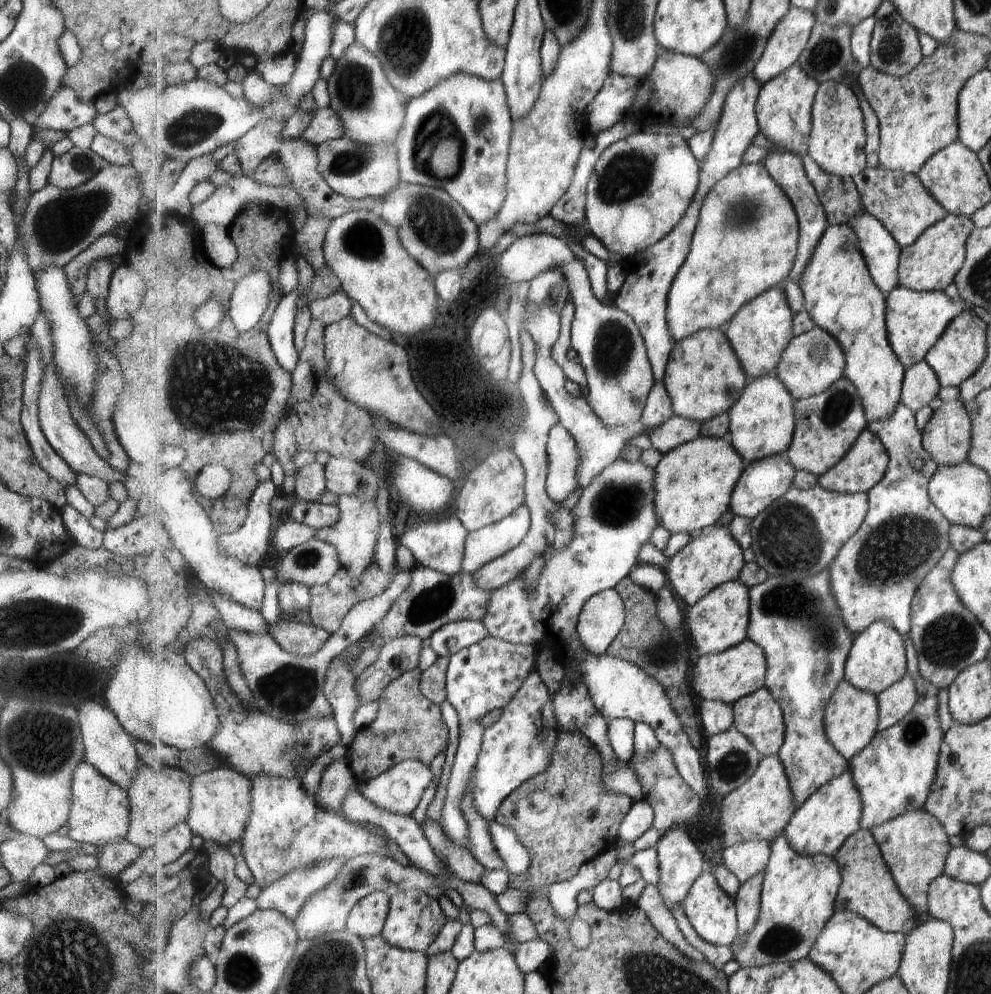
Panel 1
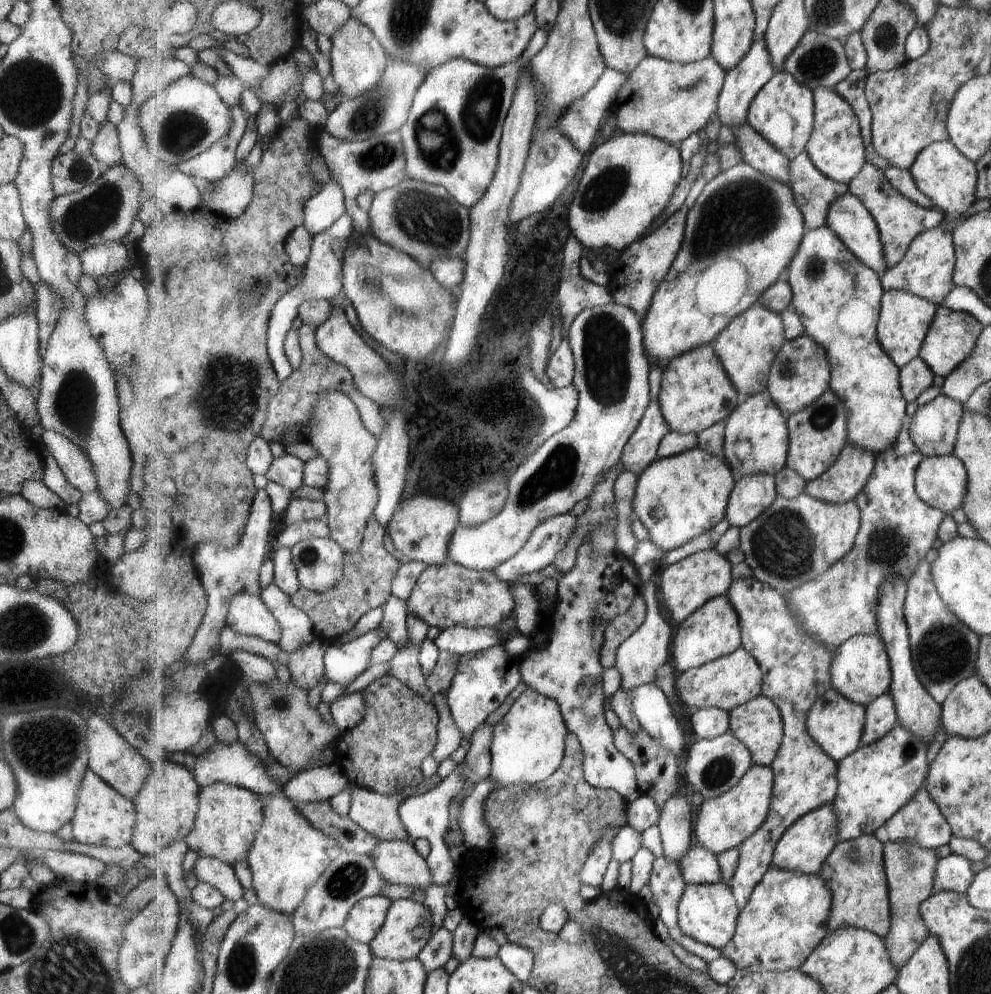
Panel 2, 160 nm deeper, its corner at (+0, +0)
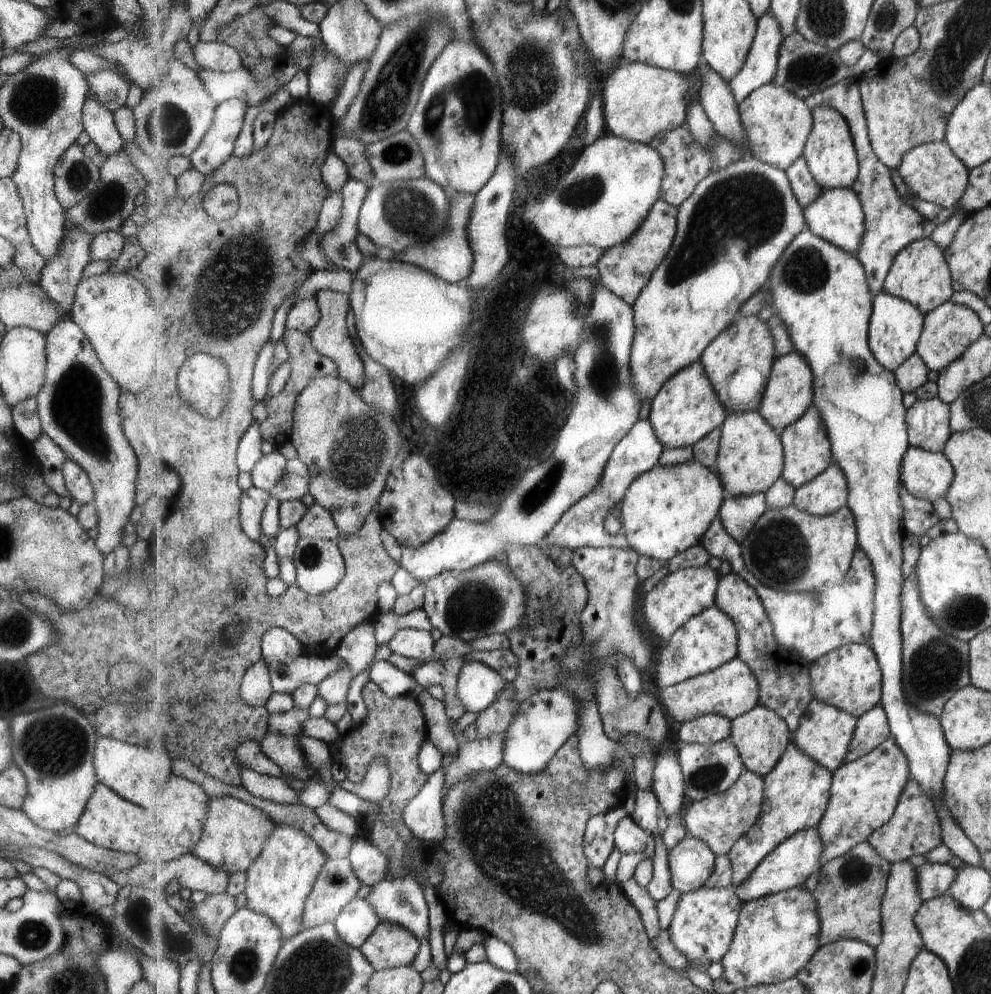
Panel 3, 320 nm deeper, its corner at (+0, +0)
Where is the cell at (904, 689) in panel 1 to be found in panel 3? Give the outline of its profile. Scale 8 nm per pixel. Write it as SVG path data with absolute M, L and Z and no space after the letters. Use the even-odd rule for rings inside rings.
M879 703L874 709L858 718L858 723L851 739L845 763L853 762L876 748L893 736L885 707Z

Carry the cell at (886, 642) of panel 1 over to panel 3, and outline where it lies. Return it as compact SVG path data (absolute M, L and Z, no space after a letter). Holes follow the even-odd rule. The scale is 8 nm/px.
M851 643L810 663L812 693L818 701L830 704L859 718L881 701L883 675L878 655L868 643Z

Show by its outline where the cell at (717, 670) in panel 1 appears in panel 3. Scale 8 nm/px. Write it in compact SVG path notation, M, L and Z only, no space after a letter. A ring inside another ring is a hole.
M737 657L713 672L666 688L660 697L667 712L677 722L686 723L705 715L721 715L735 720L760 704L760 686L752 668Z

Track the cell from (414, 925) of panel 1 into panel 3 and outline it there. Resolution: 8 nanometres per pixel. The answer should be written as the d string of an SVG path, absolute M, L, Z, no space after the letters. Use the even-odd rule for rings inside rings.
M384 923L360 948L376 971L412 965L421 948L420 940L396 923Z

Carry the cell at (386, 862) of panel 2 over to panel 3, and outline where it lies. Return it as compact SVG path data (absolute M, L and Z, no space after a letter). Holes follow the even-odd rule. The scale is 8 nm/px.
M362 834L356 836L349 860L351 861L355 876L365 886L386 883L386 870L389 859L373 846Z

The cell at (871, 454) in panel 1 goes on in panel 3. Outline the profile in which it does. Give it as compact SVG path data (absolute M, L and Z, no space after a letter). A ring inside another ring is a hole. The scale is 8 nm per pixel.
M833 463L823 474L796 490L793 505L803 512L824 517L847 507L849 495L846 474Z

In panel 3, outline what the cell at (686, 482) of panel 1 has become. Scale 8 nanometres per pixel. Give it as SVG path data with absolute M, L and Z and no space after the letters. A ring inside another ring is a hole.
M695 460L689 464L672 467L657 465L653 470L642 474L627 491L620 504L621 530L630 548L640 555L660 561L670 561L674 556L683 554L694 546L701 545L702 538L710 529L711 523L719 517L727 492L720 476L710 468Z

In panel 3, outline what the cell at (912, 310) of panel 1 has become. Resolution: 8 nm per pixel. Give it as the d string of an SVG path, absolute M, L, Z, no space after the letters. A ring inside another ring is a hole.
M885 292L879 293L873 301L869 346L877 362L887 367L887 370L895 372L910 356L918 352L926 314L918 306Z

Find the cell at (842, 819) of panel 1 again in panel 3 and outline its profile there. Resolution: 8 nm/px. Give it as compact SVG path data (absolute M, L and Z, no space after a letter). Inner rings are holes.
M817 827L797 833L770 852L742 885L733 886L734 891L745 904L781 891L801 887L807 878L819 868L823 847L824 844Z

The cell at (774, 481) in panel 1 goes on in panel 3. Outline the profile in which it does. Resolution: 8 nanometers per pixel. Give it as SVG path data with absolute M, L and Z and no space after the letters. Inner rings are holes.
M765 493L746 497L730 496L723 503L719 516L725 530L741 545L768 508Z

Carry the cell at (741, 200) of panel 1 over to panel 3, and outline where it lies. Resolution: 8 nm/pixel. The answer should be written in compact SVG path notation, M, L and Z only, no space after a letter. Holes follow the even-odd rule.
M751 154L736 160L727 168L709 174L696 186L695 192L679 210L678 231L674 244L671 245L666 260L652 274L649 284L633 306L637 332L630 356L630 370L634 389L643 403L652 402L674 374L700 360L714 338L738 318L743 304L770 282L771 271L785 249L789 248L795 237L807 230L808 226L804 208L794 195L787 173L776 166L761 162ZM723 261L729 261L739 269L743 279L741 292L727 308L719 312L695 312L690 303L690 288L694 280L707 268Z

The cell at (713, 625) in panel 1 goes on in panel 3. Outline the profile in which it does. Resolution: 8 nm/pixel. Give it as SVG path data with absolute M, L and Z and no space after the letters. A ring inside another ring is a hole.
M717 605L694 616L664 643L655 667L657 687L664 691L673 685L713 672L738 657L738 627Z

